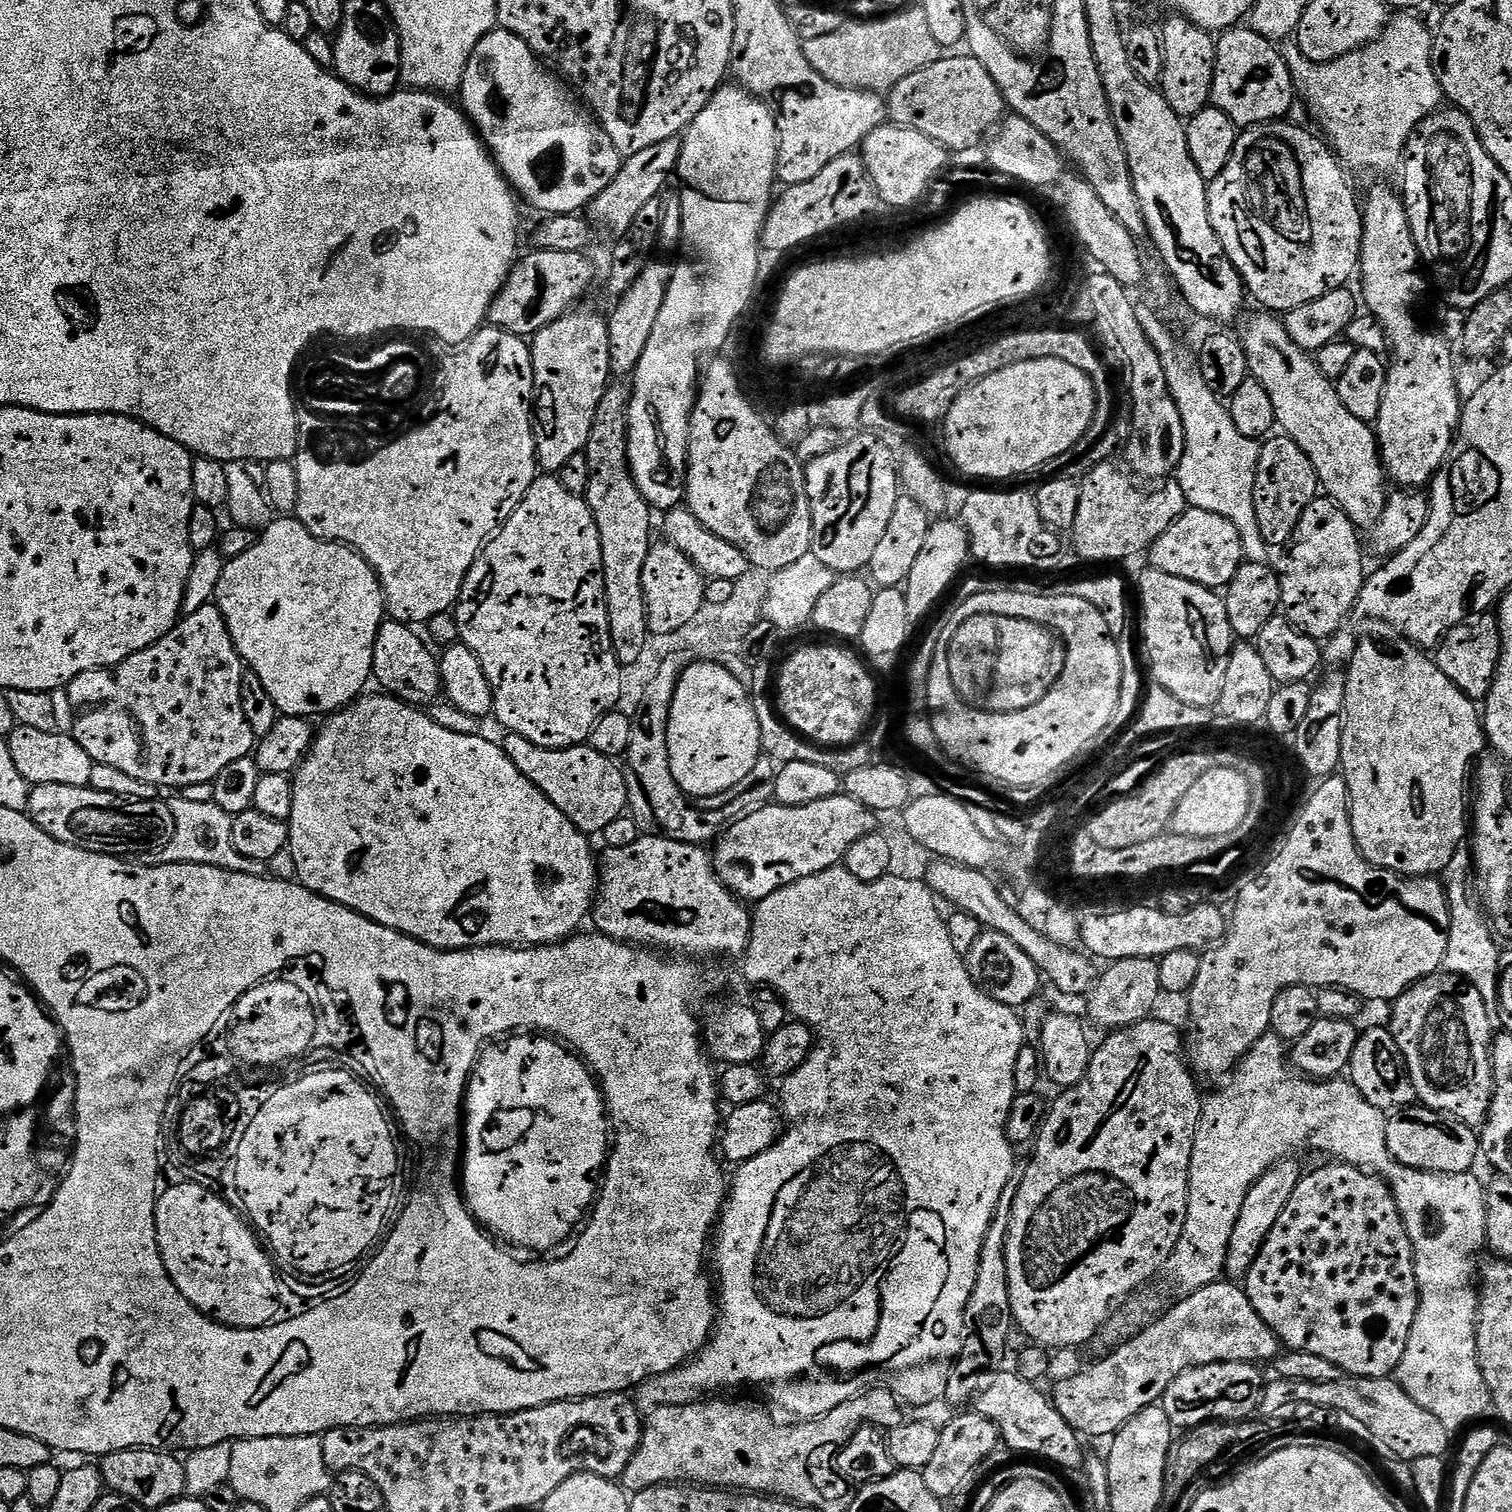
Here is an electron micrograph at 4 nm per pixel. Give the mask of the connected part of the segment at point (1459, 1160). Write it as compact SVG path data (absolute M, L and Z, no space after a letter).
M1423 1106L1401 1108L1388 1116L1386 1146L1393 1160L1397 1160L1402 1166L1438 1174L1472 1172L1476 1156L1478 1160L1481 1155L1477 1129L1445 1112L1435 1112L1433 1108Z

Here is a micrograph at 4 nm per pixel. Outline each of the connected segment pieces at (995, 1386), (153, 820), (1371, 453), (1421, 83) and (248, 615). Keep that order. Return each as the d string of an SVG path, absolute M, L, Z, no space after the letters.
M1015 1371L1003 1372L993 1375L985 1384L983 1392L974 1401L975 1411L995 1422L1000 1430L1001 1441L1009 1444L1014 1451L1025 1452L1028 1456L1041 1456L1060 1468L1083 1469L1086 1455L1080 1445L1080 1433L1072 1429L1066 1418L1062 1418L1055 1403L1049 1397L1047 1400L1033 1381L1024 1380Z
M38 784L32 788L26 814L40 829L50 834L50 838L87 852L110 856L114 850L128 854L135 844L147 850L161 848L174 838L174 814L162 800L131 800L128 796L102 794L90 787Z
M1264 310L1257 313L1257 316L1252 316L1245 322L1244 336L1242 335L1251 379L1266 386L1266 394L1270 394L1270 402L1274 405L1277 425L1282 429L1283 435L1302 446L1314 466L1327 499L1333 500L1352 519L1357 529L1371 528L1378 522L1390 495L1390 481L1384 470L1384 461L1380 458L1380 446L1376 442L1375 431L1370 427L1369 421L1354 418L1354 414L1350 414L1350 410L1342 406L1335 383L1327 380L1322 370L1318 370L1315 359L1302 351L1294 338L1290 338L1283 319Z
M1419 15L1397 16L1400 17L1397 20L1395 17L1379 38L1365 48L1354 50L1337 60L1315 64L1299 54L1291 57L1292 79L1298 85L1299 95L1308 103L1313 118L1320 123L1319 131L1326 137L1332 151L1345 165L1373 168L1376 172L1392 168L1395 164L1397 167L1405 155L1408 141L1416 135L1417 126L1437 111L1445 99L1444 90L1432 66L1433 29L1428 29L1416 17Z
M276 518L267 528L259 533L256 545L245 553L229 559L222 570L222 578L218 578L218 590L214 597L214 603L220 609L222 618L230 630L230 638L238 650L241 660L256 675L258 683L264 687L266 695L272 699L272 704L277 708L280 716L302 716L313 718L327 718L334 712L357 700L365 691L364 688L370 684L370 673L372 671L372 659L374 658L374 642L378 638L380 625L386 619L384 607L384 591L380 585L380 579L376 577L374 569L347 544L338 544L330 540L320 540L306 526L302 526L295 518Z

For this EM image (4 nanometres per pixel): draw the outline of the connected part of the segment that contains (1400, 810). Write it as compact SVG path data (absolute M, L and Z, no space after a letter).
M1364 640L1357 643L1352 659L1346 665L1346 702L1344 703L1344 729L1342 730L1342 754L1340 755L1339 771L1348 783L1348 813L1352 816L1352 833L1361 854L1375 868L1385 868L1387 872L1397 872L1400 876L1415 878L1417 876L1435 877L1443 873L1445 866L1454 858L1456 851L1465 843L1464 840L1464 787L1470 784L1470 768L1468 763L1472 756L1479 757L1486 748L1486 737L1481 713L1477 701L1472 700L1442 670L1435 659L1428 656L1423 647L1411 640Z

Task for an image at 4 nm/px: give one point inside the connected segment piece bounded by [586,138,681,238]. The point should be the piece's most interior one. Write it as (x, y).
(641, 177)

